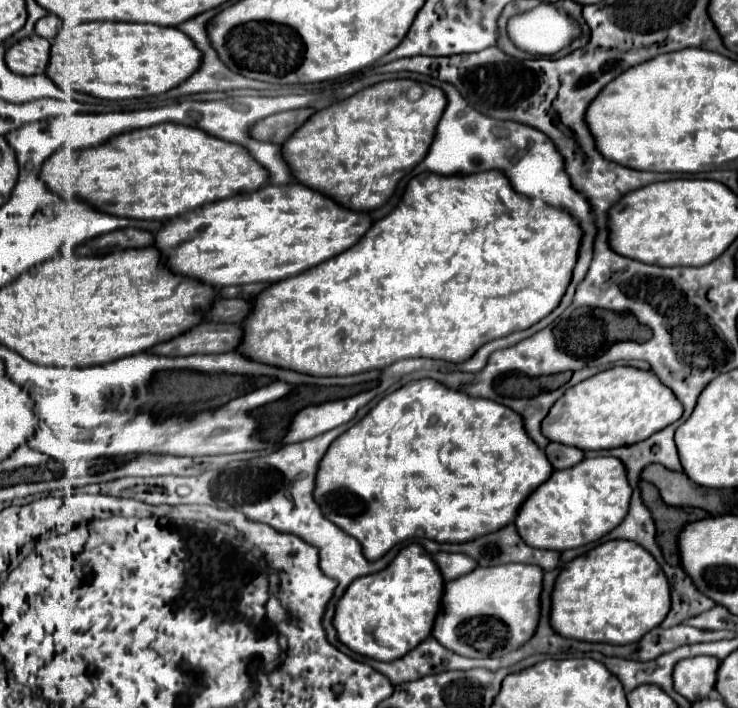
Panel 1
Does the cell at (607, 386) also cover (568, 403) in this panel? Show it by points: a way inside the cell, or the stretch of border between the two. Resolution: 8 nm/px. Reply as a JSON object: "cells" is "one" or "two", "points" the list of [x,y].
{"cells":"one","points":[[588,400]]}

